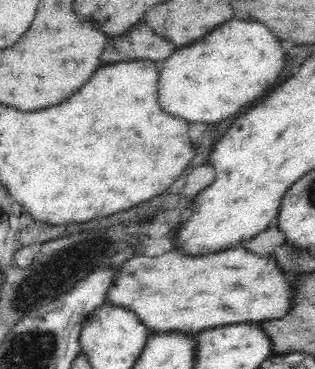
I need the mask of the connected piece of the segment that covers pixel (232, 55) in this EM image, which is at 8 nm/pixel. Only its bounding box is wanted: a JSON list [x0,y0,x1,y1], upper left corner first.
[160,21,284,123]

